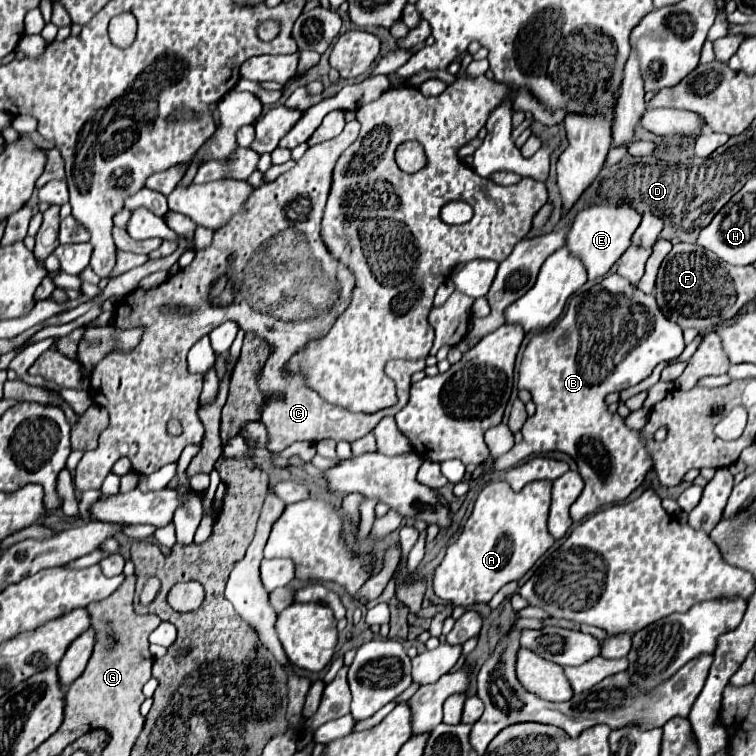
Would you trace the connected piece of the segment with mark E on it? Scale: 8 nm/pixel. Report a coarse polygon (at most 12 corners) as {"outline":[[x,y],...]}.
{"outline":[[591,205],[577,213],[565,247],[589,281],[629,249],[641,215]]}

